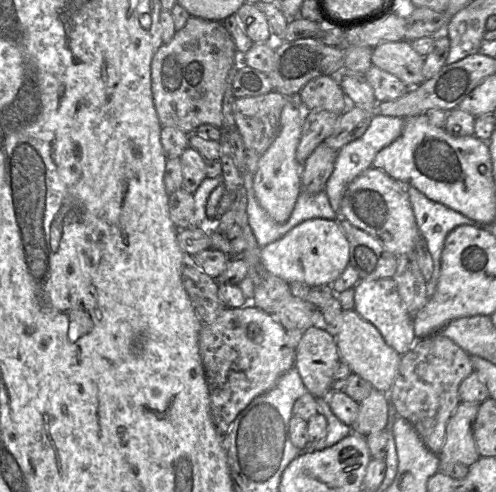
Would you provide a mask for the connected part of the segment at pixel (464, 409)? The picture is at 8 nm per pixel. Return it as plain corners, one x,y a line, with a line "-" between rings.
461,402
446,426
445,441
438,455
441,462
454,462
470,466
479,458
473,436
473,425
479,404

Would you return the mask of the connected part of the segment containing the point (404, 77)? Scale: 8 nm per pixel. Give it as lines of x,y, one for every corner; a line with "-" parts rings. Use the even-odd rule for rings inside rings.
407,40
378,45
372,51
371,61
373,66
395,75
409,89
424,82
424,57

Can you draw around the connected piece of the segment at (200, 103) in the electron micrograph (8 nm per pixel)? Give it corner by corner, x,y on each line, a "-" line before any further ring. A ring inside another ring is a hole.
190,16
186,25
176,31
168,44
163,44
152,58
151,87
154,106
162,127
175,127
193,134
203,124
223,128
222,103
229,71
239,65
241,56
235,42
222,22

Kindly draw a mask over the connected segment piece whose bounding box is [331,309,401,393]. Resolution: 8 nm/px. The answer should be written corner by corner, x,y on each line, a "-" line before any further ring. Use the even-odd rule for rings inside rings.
353,309
342,311
337,330
331,332
336,339
341,362
345,362
353,374
366,380
375,390
389,393
399,369
401,356
385,343
379,331

